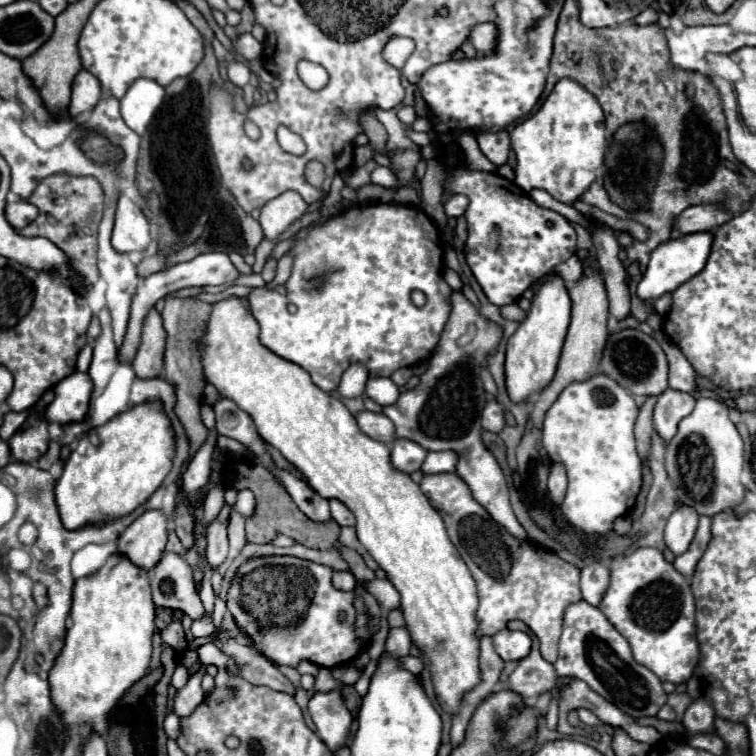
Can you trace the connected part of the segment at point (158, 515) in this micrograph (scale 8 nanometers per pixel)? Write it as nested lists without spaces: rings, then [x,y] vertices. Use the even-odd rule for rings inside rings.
[[[147,509],[121,533],[119,553],[127,555],[135,565],[141,565],[143,569],[153,569],[163,555],[165,543],[167,543],[167,515],[159,509]]]

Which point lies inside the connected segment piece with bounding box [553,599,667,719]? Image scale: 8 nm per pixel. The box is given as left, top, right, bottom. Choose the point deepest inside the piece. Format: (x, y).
(590, 647)

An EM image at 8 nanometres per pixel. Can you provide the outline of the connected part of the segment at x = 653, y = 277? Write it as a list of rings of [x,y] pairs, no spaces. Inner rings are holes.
[[[703,231],[703,233],[689,233],[689,235],[681,235],[679,239],[671,239],[661,243],[653,253],[651,253],[651,261],[649,267],[639,283],[639,297],[647,303],[653,303],[657,297],[661,297],[663,293],[671,293],[675,291],[681,283],[685,283],[687,279],[691,279],[693,275],[697,275],[705,263],[707,257],[711,253],[711,245],[713,245],[713,233],[711,231]]]

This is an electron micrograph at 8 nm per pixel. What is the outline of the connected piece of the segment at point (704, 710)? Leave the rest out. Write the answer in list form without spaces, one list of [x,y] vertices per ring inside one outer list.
[[[697,699],[685,711],[685,729],[691,735],[697,735],[697,733],[715,733],[713,719],[715,719],[713,707],[705,699]]]

